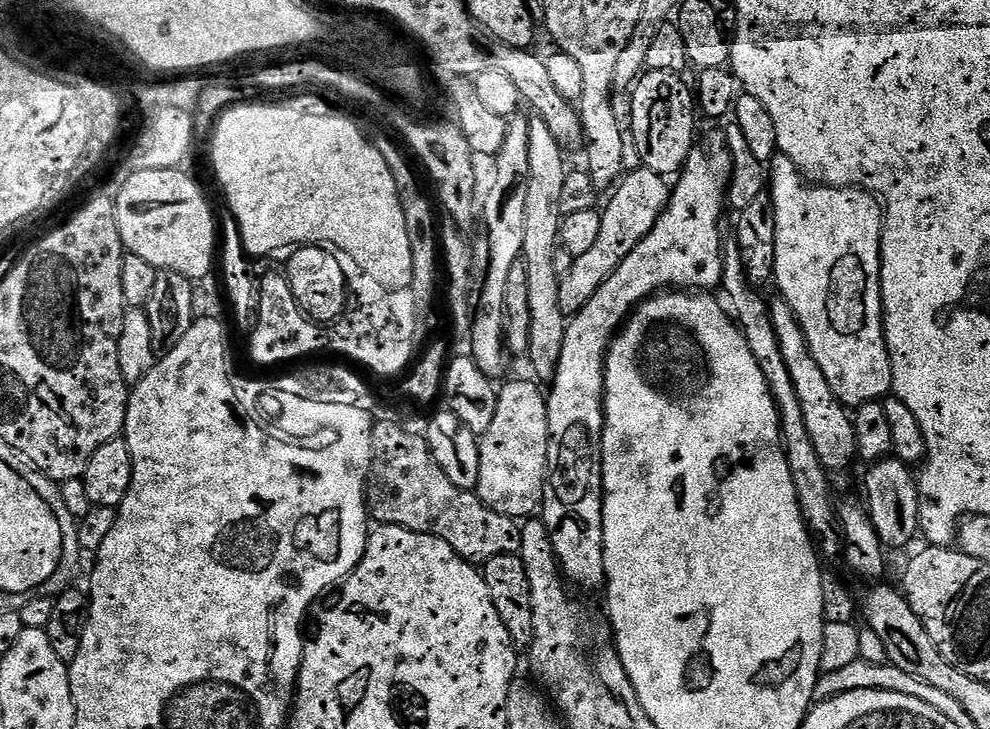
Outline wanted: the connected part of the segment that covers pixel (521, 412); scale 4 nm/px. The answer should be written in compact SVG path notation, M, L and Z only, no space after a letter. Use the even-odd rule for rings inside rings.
M516 380L504 389L501 387L494 420L478 440L481 470L475 493L487 508L503 516L531 517L535 513L532 511L541 507L546 496L552 431L548 425L548 401L545 393L540 393L541 385L536 384Z

